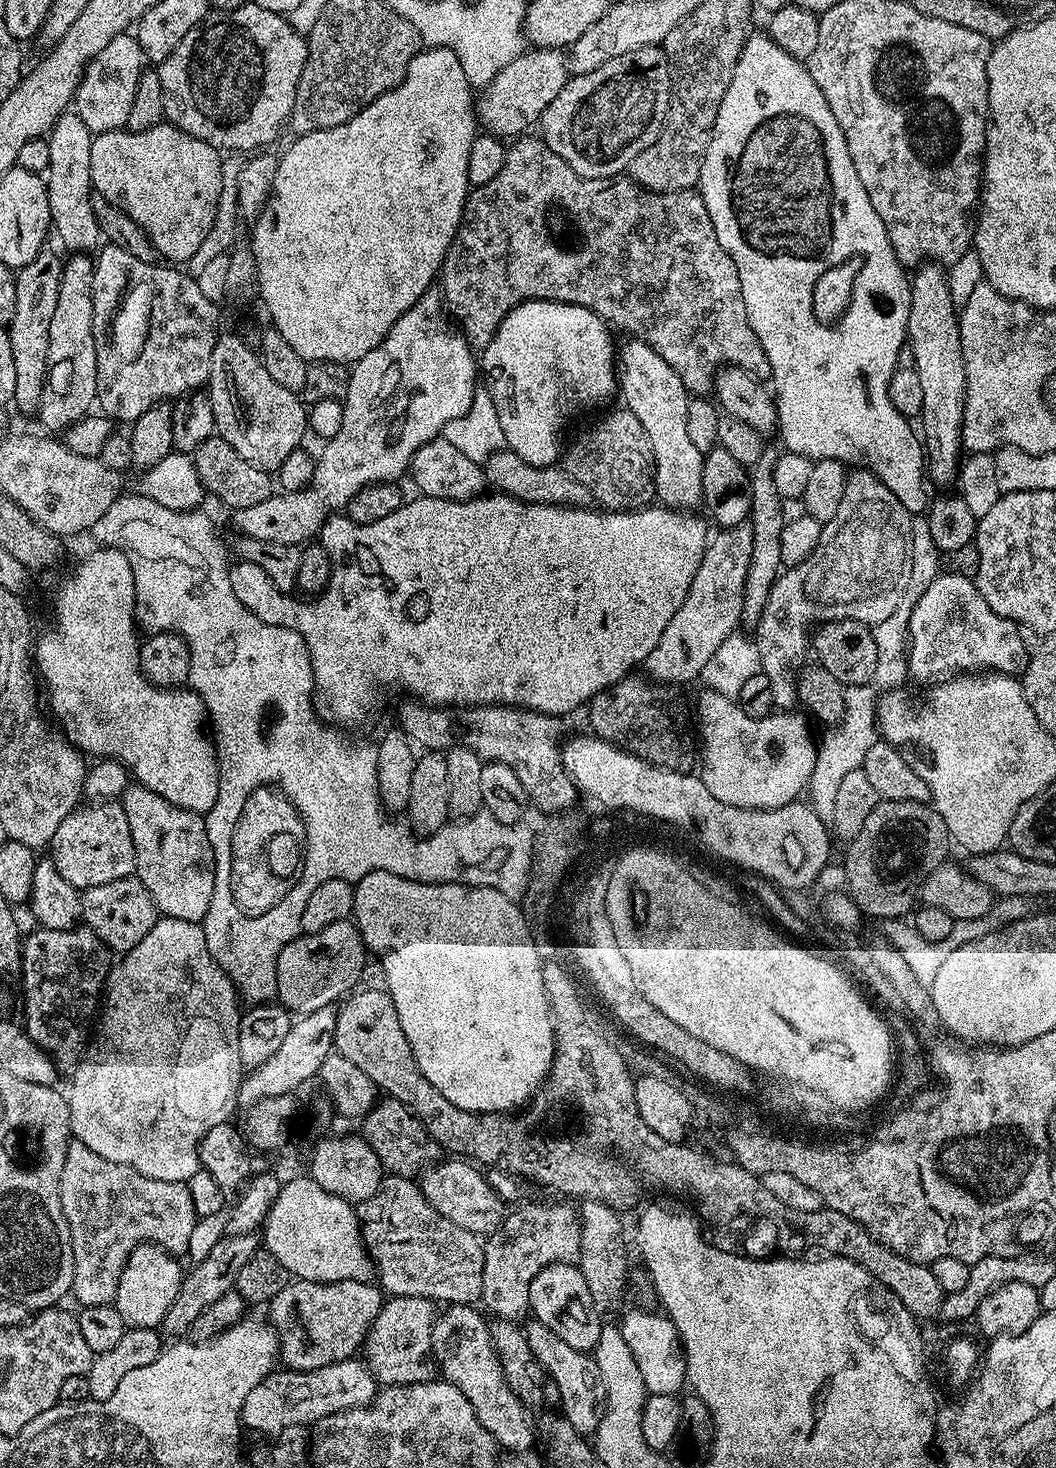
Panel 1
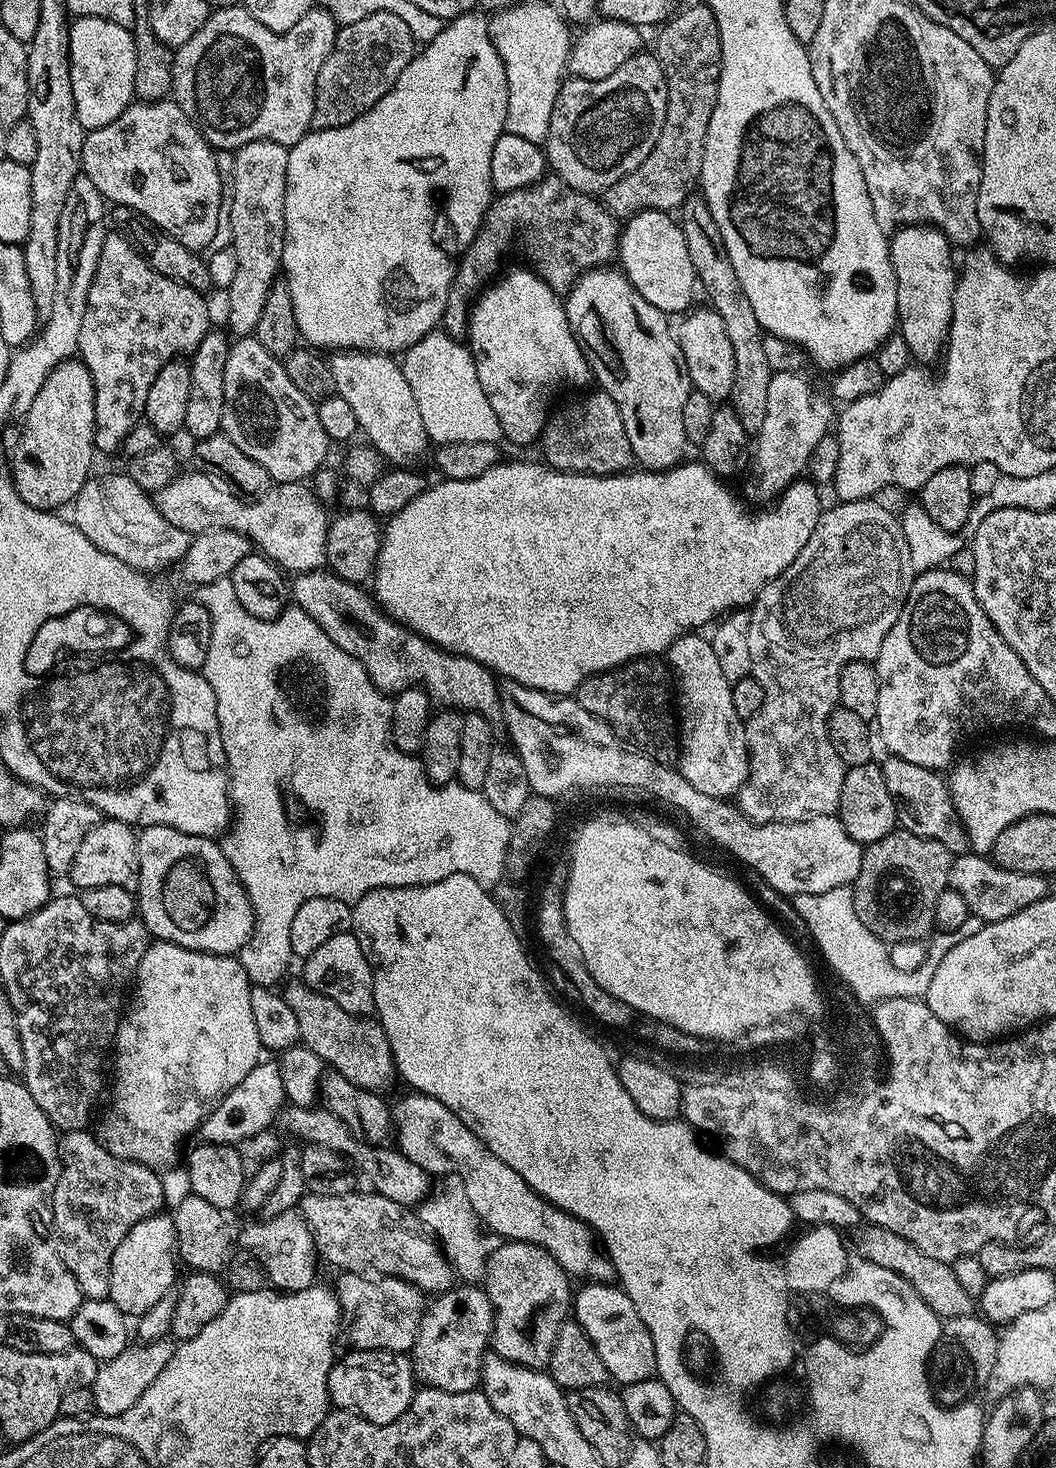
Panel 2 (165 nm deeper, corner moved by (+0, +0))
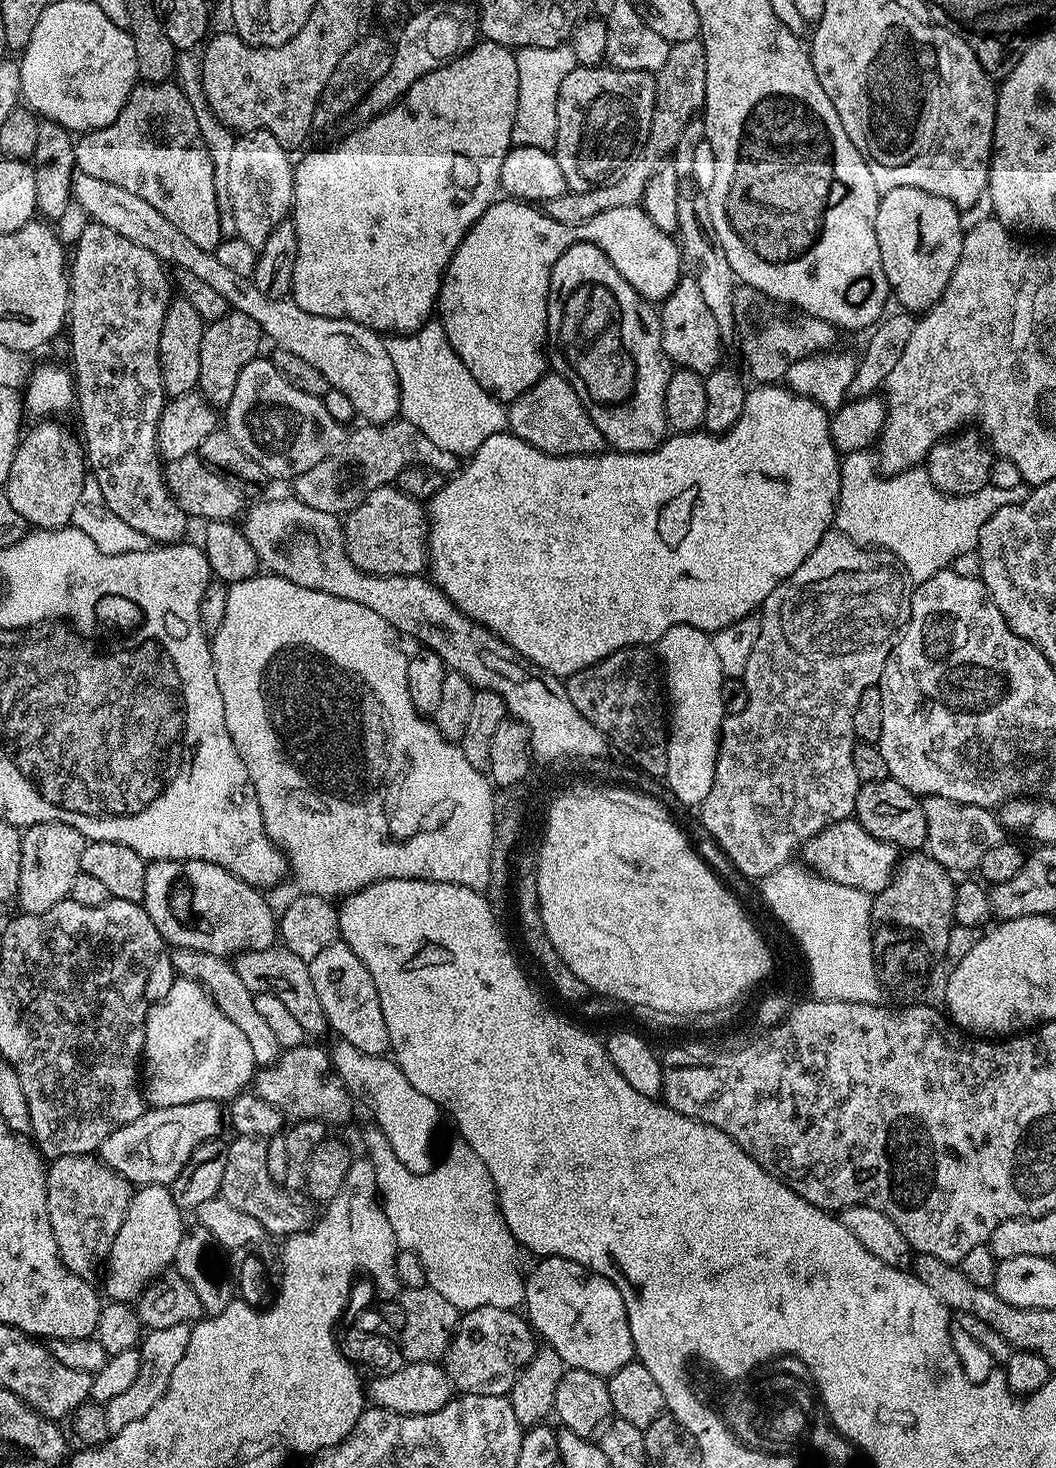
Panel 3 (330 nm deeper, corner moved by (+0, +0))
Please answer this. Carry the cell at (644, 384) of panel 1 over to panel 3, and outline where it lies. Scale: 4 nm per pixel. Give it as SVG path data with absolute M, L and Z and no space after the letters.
M583 242L570 246L554 262L550 274L550 286L548 287L548 339L546 341L546 356L550 361L553 372L559 372L574 386L578 398L586 406L594 426L602 430L604 443L609 449L617 452L653 452L660 444L664 443L670 429L666 418L666 382L670 371L670 361L662 346L662 330L657 309L649 301L644 300L637 294L635 284L628 281L623 271L616 269L616 264L611 260L609 253L599 244L585 244Z

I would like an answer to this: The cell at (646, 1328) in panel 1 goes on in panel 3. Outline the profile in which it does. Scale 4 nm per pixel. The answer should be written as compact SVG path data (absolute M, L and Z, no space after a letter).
M545 1256L535 1263L536 1269L527 1273L524 1282L522 1308L532 1331L546 1342L547 1347L556 1351L564 1365L607 1378L622 1370L622 1366L633 1363L636 1355L634 1338L630 1338L630 1318L626 1318L626 1302L622 1302L618 1286L602 1274L591 1272L586 1266L561 1256Z

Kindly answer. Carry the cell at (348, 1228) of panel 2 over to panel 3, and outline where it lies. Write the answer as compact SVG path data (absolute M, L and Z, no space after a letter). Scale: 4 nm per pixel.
M236 1136L233 1141L228 1144L226 1170L222 1174L220 1196L223 1200L230 1202L230 1206L258 1218L269 1237L284 1238L295 1232L303 1232L313 1223L313 1205L307 1199L299 1200L301 1197L297 1193L289 1192L274 1178L270 1178L270 1170L266 1170L268 1140L262 1136Z

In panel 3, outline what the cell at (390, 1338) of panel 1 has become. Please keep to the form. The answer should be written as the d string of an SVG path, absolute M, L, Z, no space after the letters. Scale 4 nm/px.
M498 1306L469 1308L461 1315L448 1344L442 1367L452 1379L453 1389L465 1396L507 1396L518 1374L534 1358L538 1337L519 1311Z

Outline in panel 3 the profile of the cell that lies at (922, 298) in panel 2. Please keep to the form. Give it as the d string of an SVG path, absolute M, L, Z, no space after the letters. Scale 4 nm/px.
M902 186L881 195L878 214L874 218L878 254L882 254L882 270L888 279L891 295L901 304L901 309L912 314L923 314L944 297L946 286L962 254L966 230L960 225L960 214L961 209L946 202L946 198L938 198L938 194L926 194L926 190L914 190L910 186Z

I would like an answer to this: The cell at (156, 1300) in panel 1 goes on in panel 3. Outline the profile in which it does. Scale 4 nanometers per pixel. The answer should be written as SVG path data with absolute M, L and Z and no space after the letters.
M146 1184L133 1191L122 1230L118 1230L114 1246L110 1246L102 1272L102 1292L109 1301L135 1302L153 1280L169 1271L180 1241L180 1219L181 1210L177 1204L173 1204L171 1191L165 1185Z

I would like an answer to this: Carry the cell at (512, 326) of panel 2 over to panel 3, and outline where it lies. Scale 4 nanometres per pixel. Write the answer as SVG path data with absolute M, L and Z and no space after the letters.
M511 198L497 199L485 210L482 218L470 226L441 279L435 311L446 330L446 338L454 354L462 358L466 370L474 374L474 382L501 402L517 400L546 374L550 274L554 262L558 262L564 253L560 249L560 240L568 240L568 232L560 232L562 225L531 203Z

